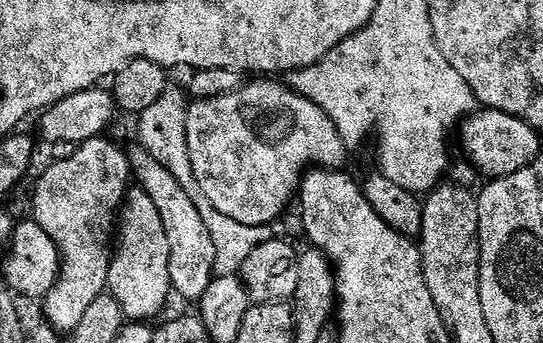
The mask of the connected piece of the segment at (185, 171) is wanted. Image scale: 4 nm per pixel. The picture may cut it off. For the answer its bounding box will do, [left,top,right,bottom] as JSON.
[137,84,274,278]

